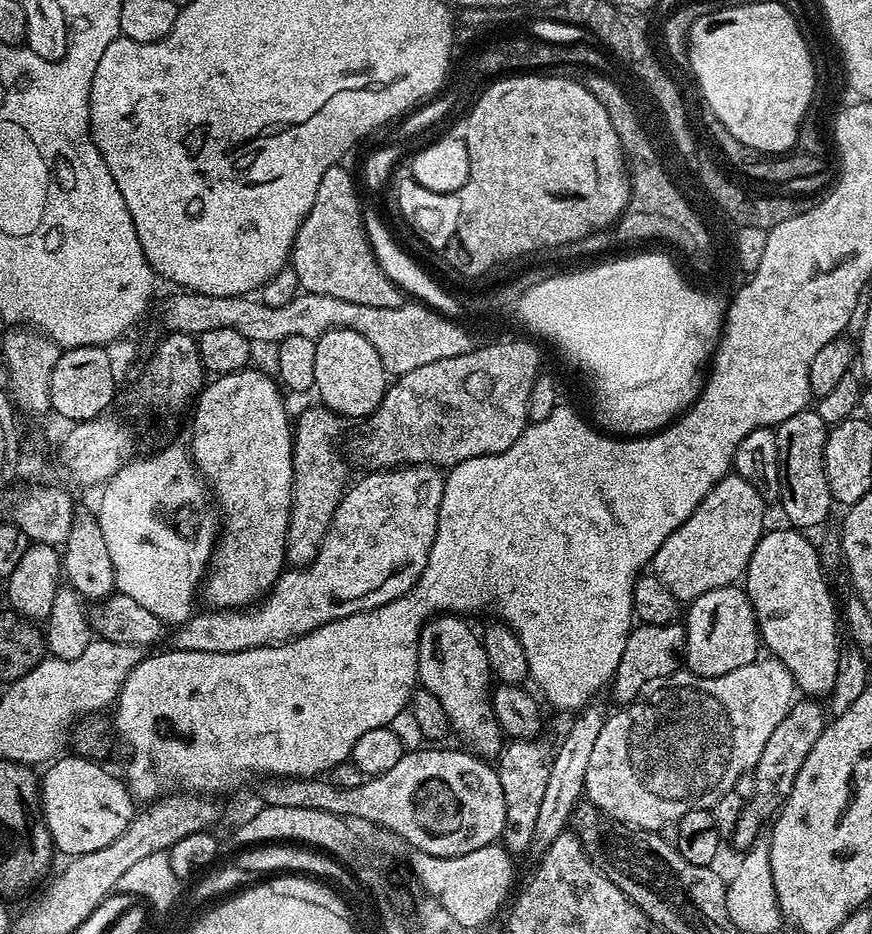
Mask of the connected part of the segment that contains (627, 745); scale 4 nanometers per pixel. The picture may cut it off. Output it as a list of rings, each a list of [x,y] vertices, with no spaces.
[[[757,658],[753,664],[747,664],[738,670],[730,670],[730,674],[722,674],[718,678],[702,678],[687,670],[675,672],[663,681],[664,692],[649,691],[643,698],[637,698],[631,704],[625,704],[616,710],[620,712],[613,711],[602,726],[602,734],[598,734],[598,742],[594,742],[594,751],[590,754],[590,770],[586,771],[583,793],[587,803],[593,804],[599,812],[605,812],[611,820],[620,820],[632,828],[645,828],[647,832],[660,832],[667,824],[668,827],[675,825],[676,821],[690,814],[690,810],[712,810],[724,794],[729,794],[739,785],[738,782],[744,775],[745,779],[755,769],[758,758],[762,758],[762,748],[769,741],[770,734],[774,734],[778,722],[786,718],[786,714],[798,699],[798,689],[790,670],[786,670],[786,666],[782,666],[778,659],[764,659]]]

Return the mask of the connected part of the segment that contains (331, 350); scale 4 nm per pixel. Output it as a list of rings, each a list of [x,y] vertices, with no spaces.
[[[331,328],[316,340],[314,350],[314,389],[320,395],[319,403],[341,418],[360,416],[367,418],[382,402],[390,377],[378,358],[378,350],[354,330]]]

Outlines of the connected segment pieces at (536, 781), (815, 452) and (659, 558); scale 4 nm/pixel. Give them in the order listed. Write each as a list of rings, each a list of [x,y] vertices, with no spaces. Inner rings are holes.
[[[543,739],[512,740],[505,743],[498,757],[498,771],[502,782],[502,792],[506,798],[506,826],[502,844],[508,852],[527,853],[537,825],[538,810],[545,797],[546,784],[550,779],[553,749],[543,744]]]
[[[811,407],[804,408],[798,414],[790,414],[786,422],[776,425],[774,431],[778,438],[778,470],[782,485],[778,505],[784,511],[789,525],[797,530],[809,530],[824,524],[834,509],[830,494],[830,482],[826,482],[824,451],[829,425],[818,418]]]
[[[735,474],[723,476],[710,490],[710,494],[702,498],[694,514],[690,514],[690,518],[686,518],[686,522],[682,522],[682,526],[678,526],[678,530],[674,530],[670,538],[662,542],[662,546],[658,546],[652,555],[651,571],[663,582],[664,588],[681,602],[697,600],[706,594],[706,590],[718,590],[718,586],[736,584],[739,576],[741,579],[747,573],[750,558],[766,531],[764,507],[764,497],[758,494],[758,490],[754,490],[754,486],[750,486],[750,482],[746,482],[746,478]]]

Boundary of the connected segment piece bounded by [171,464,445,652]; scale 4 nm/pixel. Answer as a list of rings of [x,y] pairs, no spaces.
[[[418,464],[387,470],[372,470],[353,483],[340,499],[330,530],[307,568],[289,567],[280,573],[275,586],[255,606],[239,610],[197,611],[175,629],[171,647],[178,652],[241,652],[266,648],[295,640],[323,624],[346,618],[350,614],[369,612],[399,596],[405,596],[416,585],[438,530],[445,473],[435,466]]]

